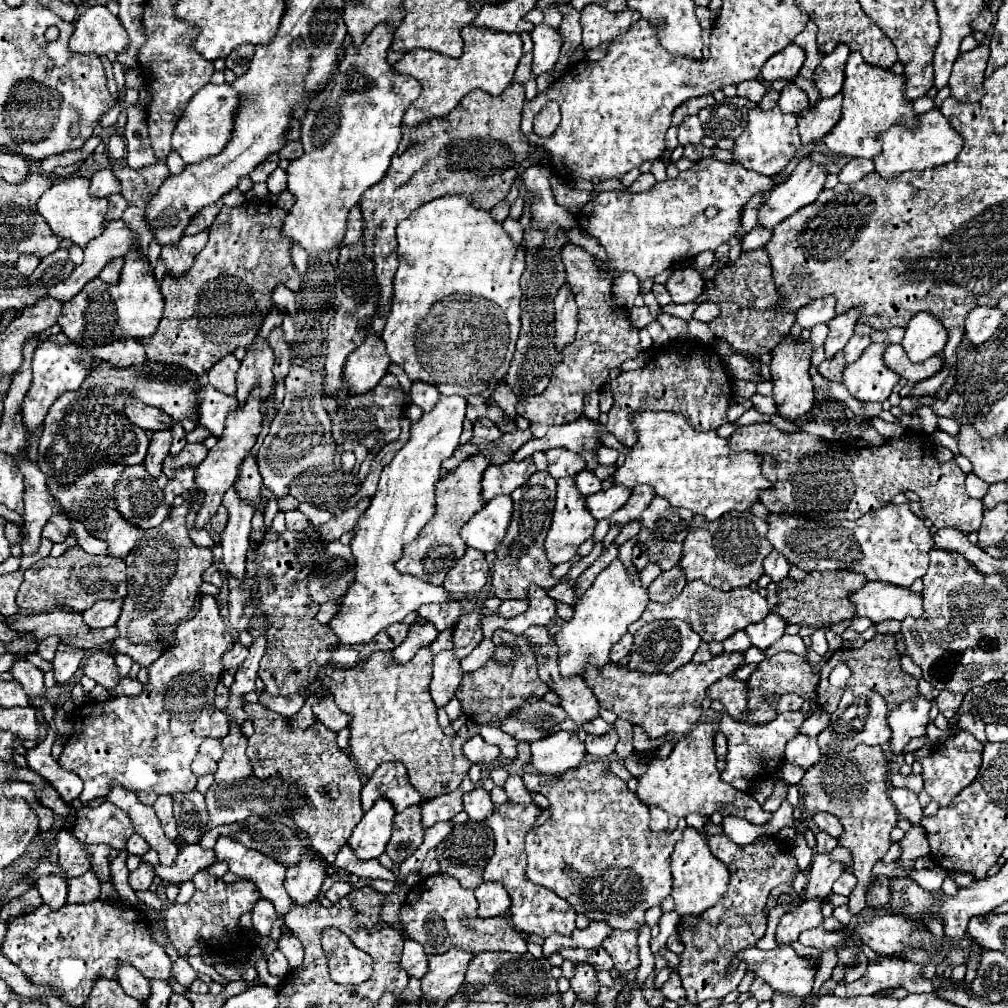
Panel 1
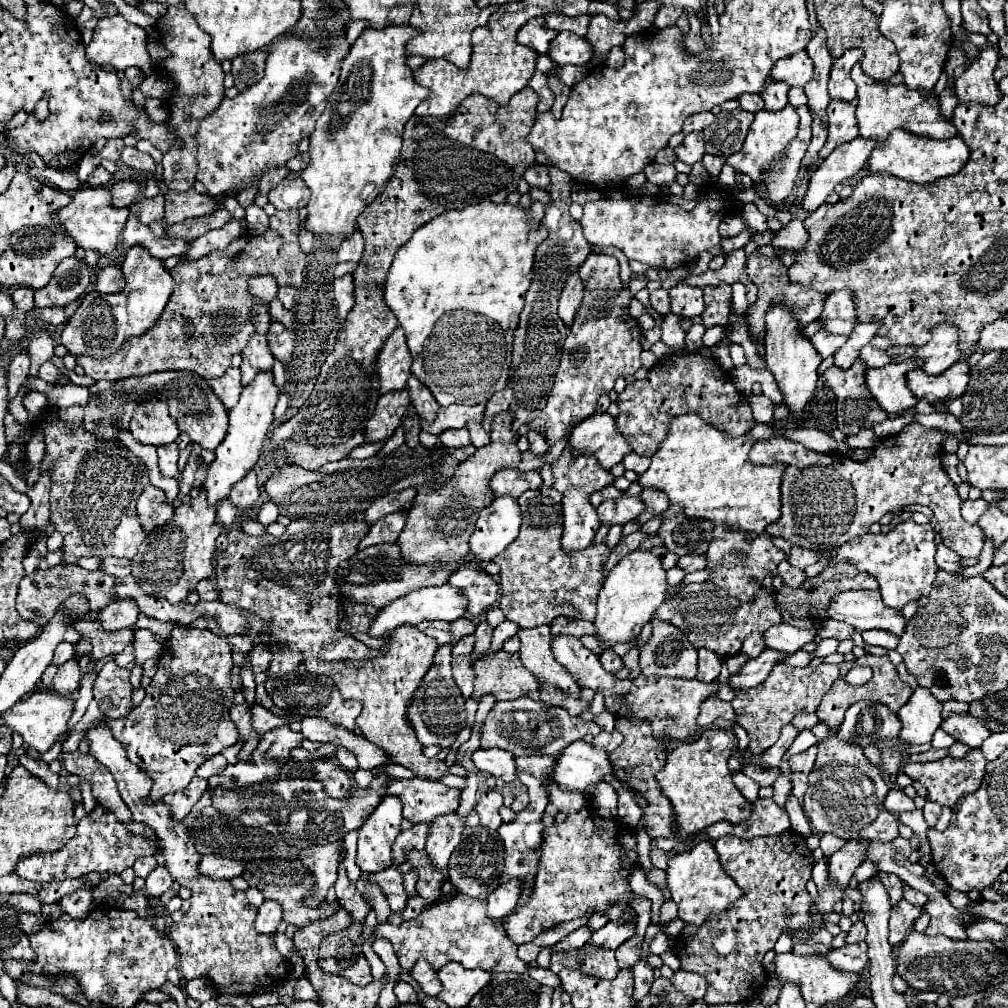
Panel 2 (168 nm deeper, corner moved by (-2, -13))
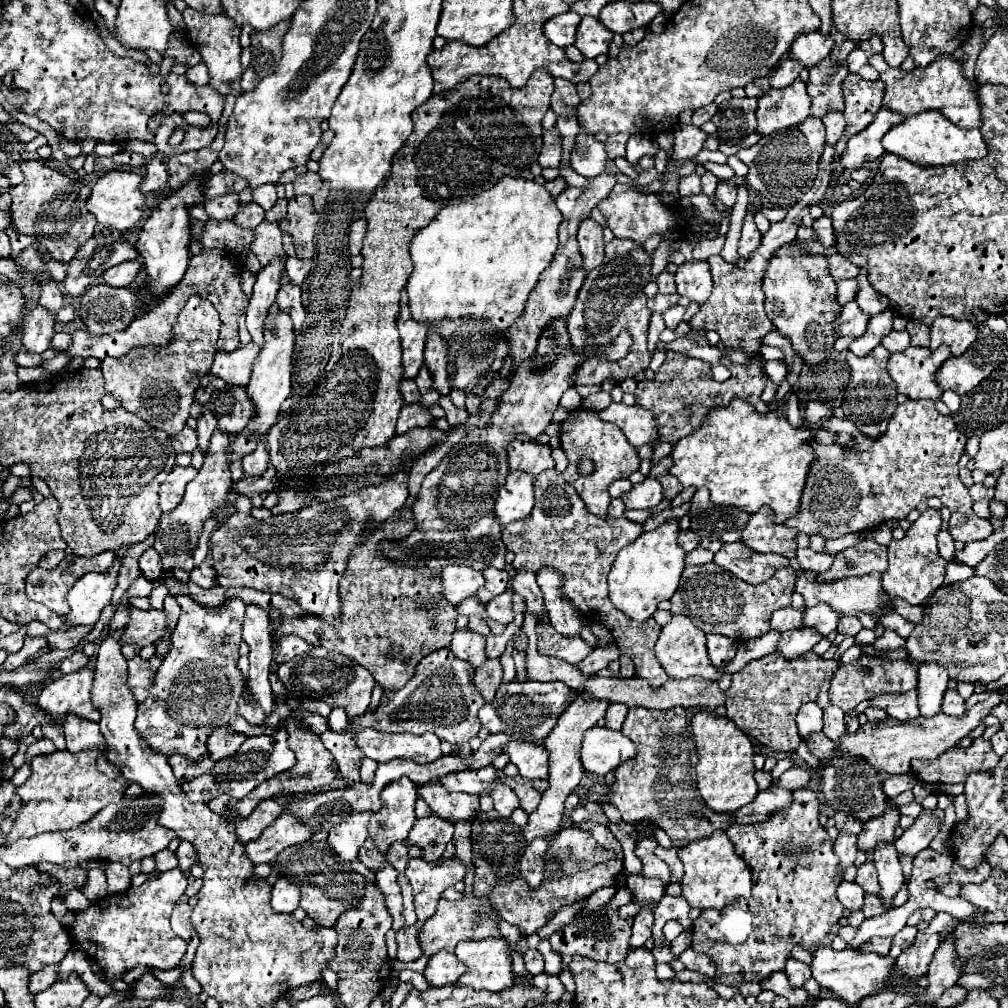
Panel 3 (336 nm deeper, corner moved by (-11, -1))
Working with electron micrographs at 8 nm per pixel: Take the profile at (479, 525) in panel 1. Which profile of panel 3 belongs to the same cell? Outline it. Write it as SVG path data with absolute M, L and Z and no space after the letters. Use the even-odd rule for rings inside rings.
M509 473L505 485L499 489L493 515L501 527L525 519L533 509L533 477L527 473Z

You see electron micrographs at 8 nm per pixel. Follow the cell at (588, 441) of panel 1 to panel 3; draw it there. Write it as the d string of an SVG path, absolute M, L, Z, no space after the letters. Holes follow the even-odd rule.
M611 403L605 411L599 413L603 421L615 423L627 437L627 441L633 447L647 445L649 441L659 439L659 433L655 429L655 419L651 417L651 411L639 407L639 405L623 405L623 403Z

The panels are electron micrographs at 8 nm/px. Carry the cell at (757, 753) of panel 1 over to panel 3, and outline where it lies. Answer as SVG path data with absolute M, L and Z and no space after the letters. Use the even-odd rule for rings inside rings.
M807 703L797 713L797 727L799 735L805 739L811 733L821 733L823 729L823 711L817 707L817 703Z

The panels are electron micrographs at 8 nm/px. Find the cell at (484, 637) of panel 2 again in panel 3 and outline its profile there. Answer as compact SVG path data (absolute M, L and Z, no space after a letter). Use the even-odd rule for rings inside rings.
M501 593L499 597L491 599L491 603L487 603L487 613L493 621L497 623L509 623L511 617L515 617L515 613L511 611L511 595L509 593Z

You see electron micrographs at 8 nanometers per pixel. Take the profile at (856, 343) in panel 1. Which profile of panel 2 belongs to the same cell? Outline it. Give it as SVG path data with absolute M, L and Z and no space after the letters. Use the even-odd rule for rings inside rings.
M866 345L860 351L860 359L866 361L866 365L870 365L870 367L884 367L892 361L892 357L884 349L878 349L874 345Z

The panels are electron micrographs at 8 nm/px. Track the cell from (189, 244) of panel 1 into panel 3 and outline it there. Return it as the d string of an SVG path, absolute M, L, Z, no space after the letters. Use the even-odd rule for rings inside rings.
M251 201L251 203L239 207L239 213L235 215L233 221L235 221L239 227L243 227L243 229L255 229L263 219L265 219L263 207Z

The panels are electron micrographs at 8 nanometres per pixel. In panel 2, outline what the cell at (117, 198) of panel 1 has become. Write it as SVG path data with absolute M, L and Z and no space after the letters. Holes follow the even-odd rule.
M158 195L158 197L154 197L154 199L142 199L140 203L136 203L136 205L132 205L130 207L130 215L134 215L134 213L138 213L142 219L142 223L146 223L146 225L150 225L152 221L162 221L162 209L164 209L164 197L162 195Z

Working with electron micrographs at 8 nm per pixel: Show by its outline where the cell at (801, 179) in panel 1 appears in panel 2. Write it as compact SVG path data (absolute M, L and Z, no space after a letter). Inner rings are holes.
M860 137L838 145L814 171L808 193L802 201L802 209L808 213L816 211L838 183L854 177L860 169L866 167L872 149L874 145L870 145L870 141L862 141Z

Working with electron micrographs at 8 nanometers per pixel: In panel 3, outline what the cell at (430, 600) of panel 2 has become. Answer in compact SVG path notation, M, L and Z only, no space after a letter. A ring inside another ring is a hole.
M445 567L441 573L443 599L451 605L473 597L475 591L485 583L481 571L473 571L469 567Z

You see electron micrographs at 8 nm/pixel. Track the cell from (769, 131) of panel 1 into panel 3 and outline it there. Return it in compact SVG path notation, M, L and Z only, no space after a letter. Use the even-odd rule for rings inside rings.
M795 79L787 89L769 89L757 107L757 133L769 135L779 129L799 125L807 119L811 109L811 97L807 95L807 85Z

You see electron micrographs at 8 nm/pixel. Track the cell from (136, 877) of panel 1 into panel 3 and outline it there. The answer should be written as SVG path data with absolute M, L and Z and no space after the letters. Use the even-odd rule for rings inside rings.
M181 841L175 855L179 859L179 869L181 871L187 871L191 865L195 865L195 847L189 841Z

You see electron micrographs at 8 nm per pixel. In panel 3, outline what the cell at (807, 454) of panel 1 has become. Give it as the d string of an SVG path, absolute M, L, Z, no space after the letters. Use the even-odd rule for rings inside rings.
M907 401L895 409L887 433L875 439L869 451L857 453L847 447L811 441L815 461L809 467L799 511L789 525L807 535L837 539L847 533L875 529L889 519L905 519L919 501L939 497L951 509L949 533L955 541L987 539L993 527L973 513L973 499L959 481L957 461L965 451L965 439L953 417L941 415L933 401Z

